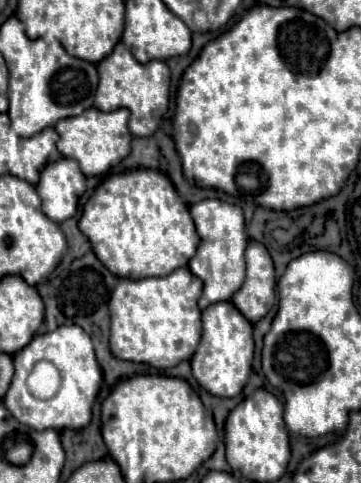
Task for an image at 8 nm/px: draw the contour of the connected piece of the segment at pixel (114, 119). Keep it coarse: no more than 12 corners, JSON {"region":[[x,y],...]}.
{"region":[[95,107],[55,125],[85,177],[131,151],[129,111]]}

